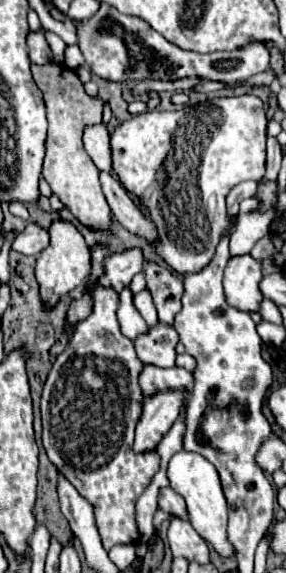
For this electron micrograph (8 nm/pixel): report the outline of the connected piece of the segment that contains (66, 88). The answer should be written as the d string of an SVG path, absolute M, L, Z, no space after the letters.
M47 63L43 67L39 65L31 65L31 73L33 73L33 81L37 83L37 87L43 93L45 105L47 105L47 119L49 119L49 133L47 133L47 155L45 155L45 163L43 163L43 177L49 183L51 191L61 199L61 203L77 217L79 223L83 223L85 227L93 229L93 231L109 231L111 223L113 223L113 213L109 209L109 203L105 201L105 195L101 193L101 185L99 185L99 169L93 165L91 157L85 153L83 147L83 129L89 125L97 125L101 123L101 115L103 115L103 101L89 97L83 89L83 83L77 77L71 77L73 73L69 73L69 83L65 79L65 67L57 65L57 63Z

